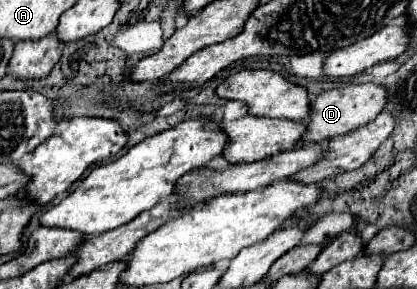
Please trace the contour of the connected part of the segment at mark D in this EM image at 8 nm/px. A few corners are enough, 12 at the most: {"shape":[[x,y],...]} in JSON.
{"shape":[[375,83],[323,91],[297,143],[321,143],[373,121],[387,91]]}

